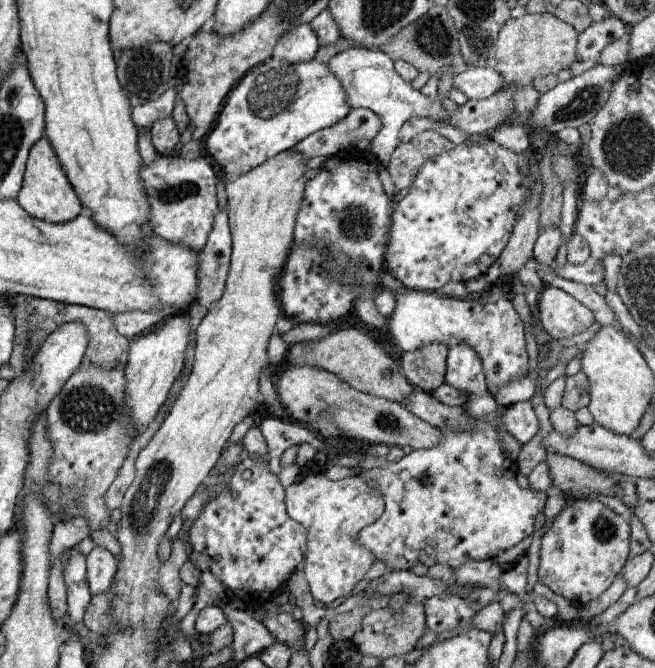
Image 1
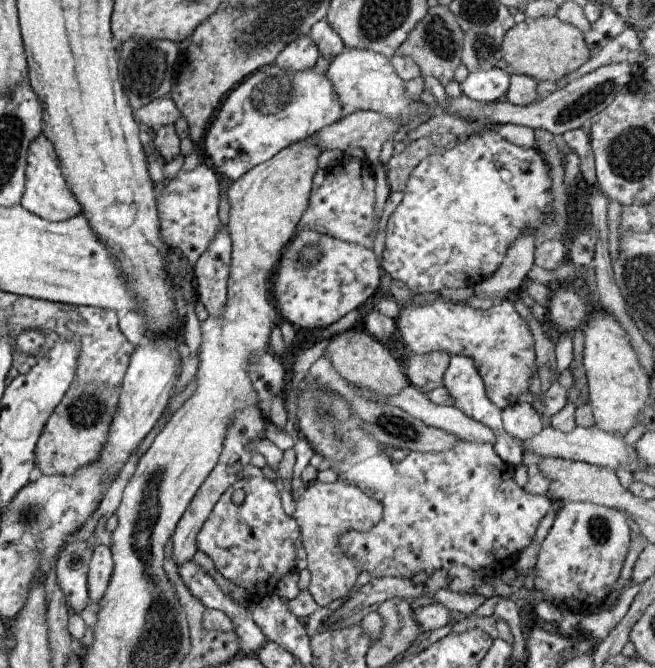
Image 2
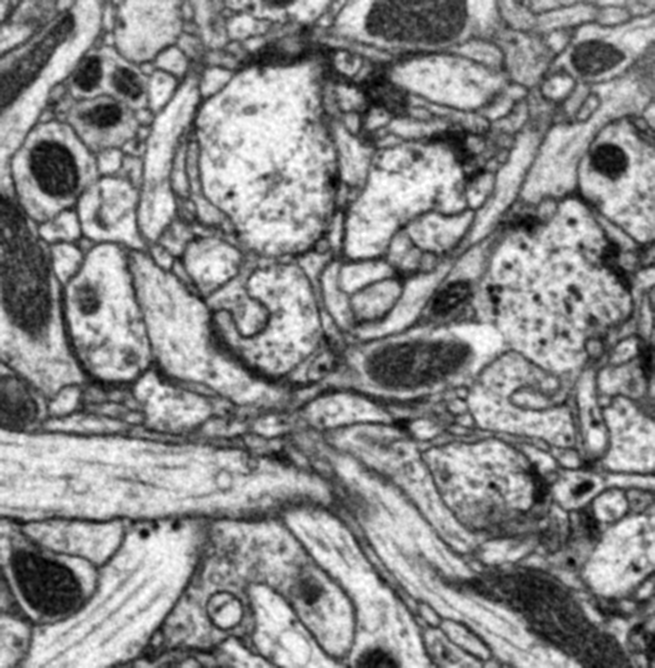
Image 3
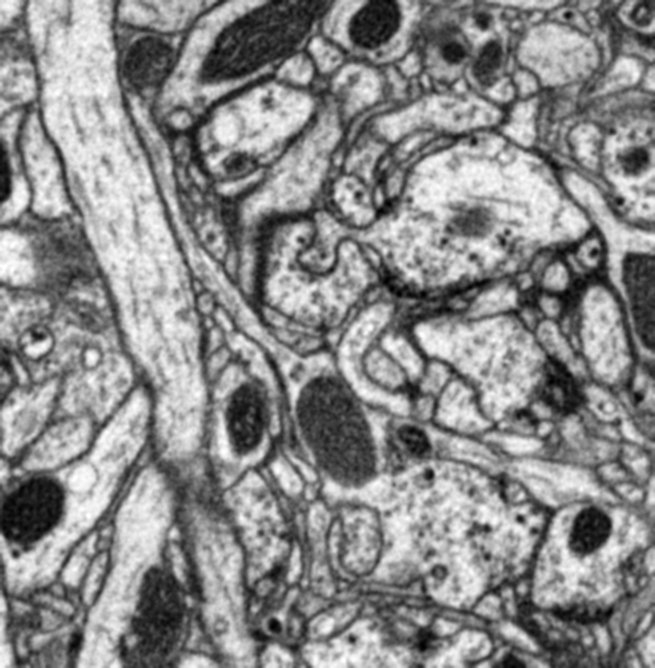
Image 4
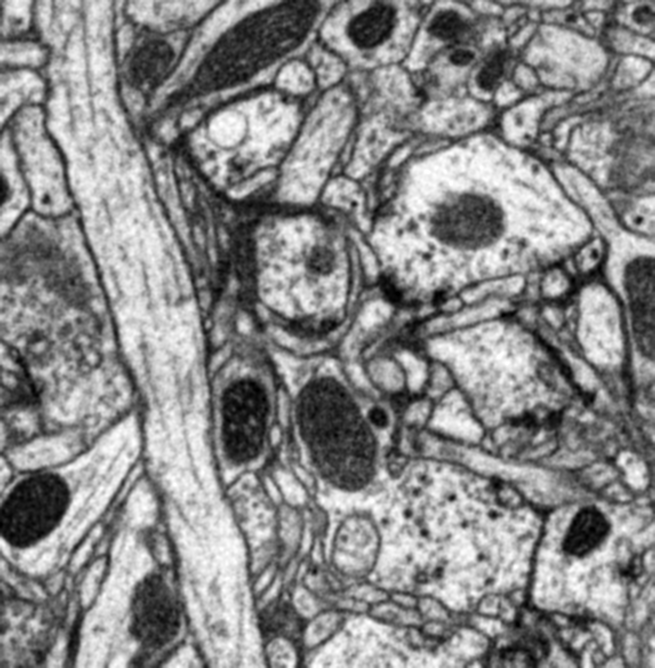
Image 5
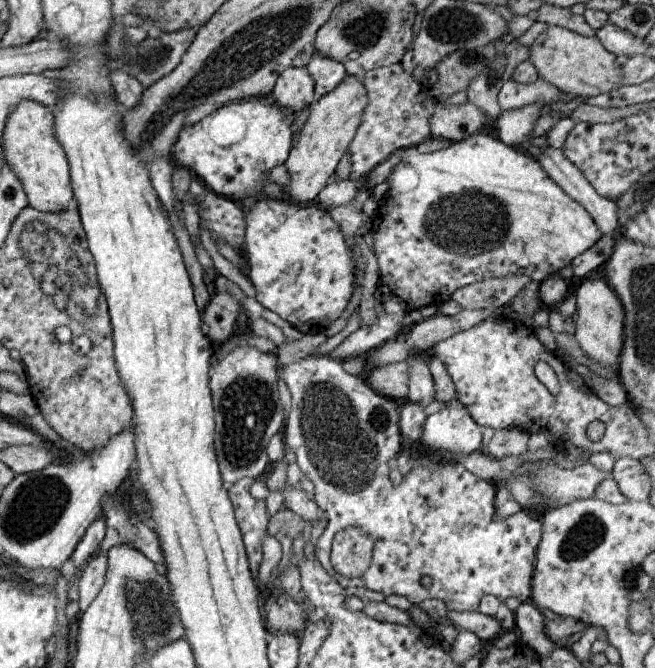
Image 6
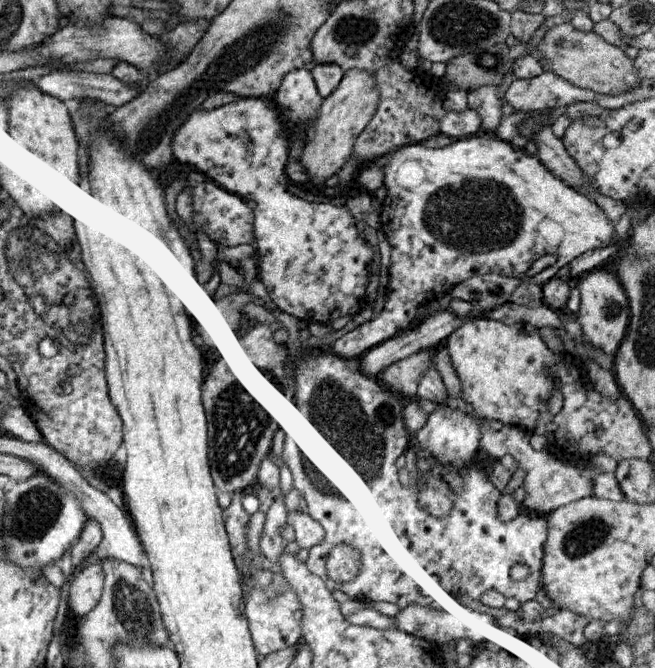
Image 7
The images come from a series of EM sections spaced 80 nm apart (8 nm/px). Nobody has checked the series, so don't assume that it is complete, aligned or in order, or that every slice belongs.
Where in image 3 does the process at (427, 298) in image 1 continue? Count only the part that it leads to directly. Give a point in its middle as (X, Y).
(403, 182)

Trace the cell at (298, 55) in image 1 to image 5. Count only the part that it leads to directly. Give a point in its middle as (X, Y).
(297, 78)

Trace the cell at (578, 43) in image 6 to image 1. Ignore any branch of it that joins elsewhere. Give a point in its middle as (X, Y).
(537, 45)

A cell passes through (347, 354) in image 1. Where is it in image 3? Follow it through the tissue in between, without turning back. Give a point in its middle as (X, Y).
(371, 304)

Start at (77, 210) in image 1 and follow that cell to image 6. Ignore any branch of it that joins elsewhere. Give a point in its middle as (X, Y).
(32, 151)

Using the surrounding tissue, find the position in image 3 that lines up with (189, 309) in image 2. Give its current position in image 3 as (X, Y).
(252, 453)

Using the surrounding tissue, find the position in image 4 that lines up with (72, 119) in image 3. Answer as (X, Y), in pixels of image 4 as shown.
(431, 16)

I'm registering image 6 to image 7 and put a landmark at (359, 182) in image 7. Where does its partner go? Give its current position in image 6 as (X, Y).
(353, 188)

